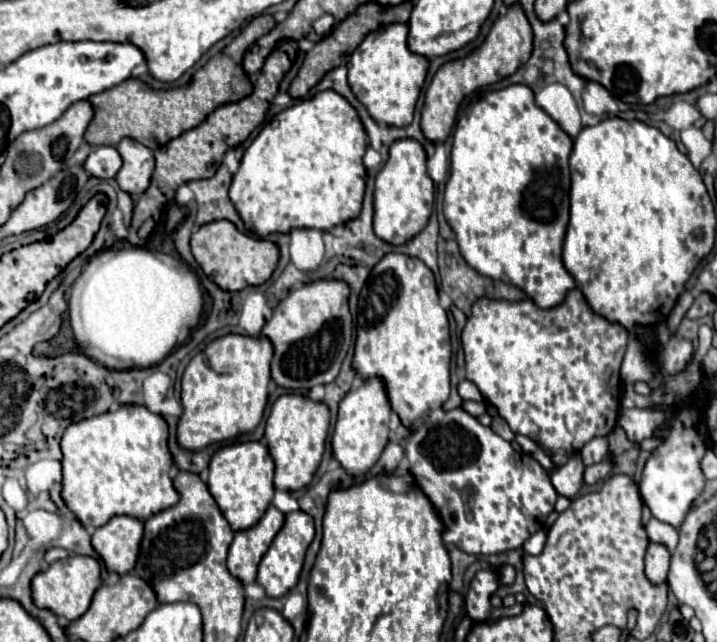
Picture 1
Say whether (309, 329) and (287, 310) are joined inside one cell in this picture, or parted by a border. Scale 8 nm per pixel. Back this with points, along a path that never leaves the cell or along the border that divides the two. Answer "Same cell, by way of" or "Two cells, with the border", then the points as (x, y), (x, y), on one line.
Same cell, by way of (299, 321)

